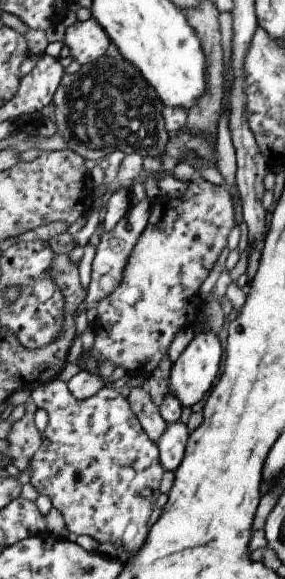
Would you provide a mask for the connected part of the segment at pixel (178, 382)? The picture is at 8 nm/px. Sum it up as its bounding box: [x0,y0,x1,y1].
[169,308,222,407]

